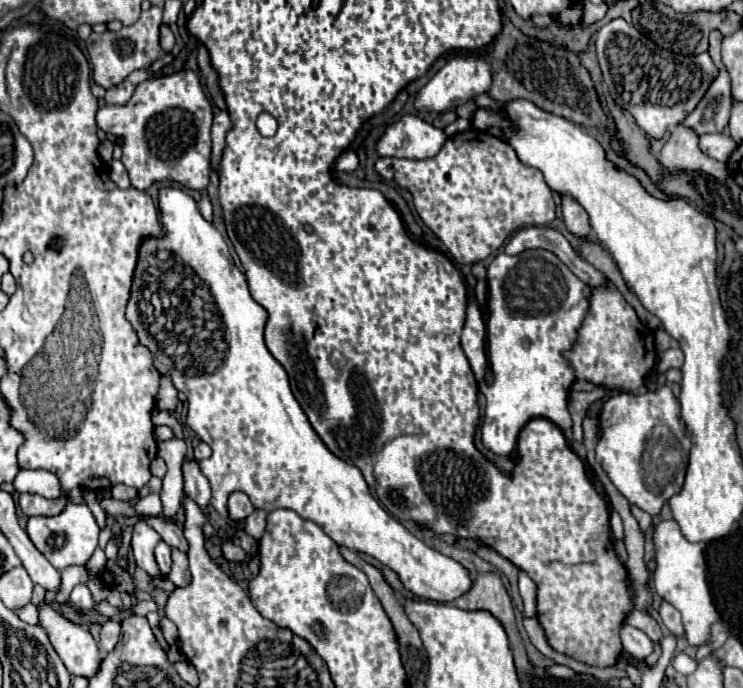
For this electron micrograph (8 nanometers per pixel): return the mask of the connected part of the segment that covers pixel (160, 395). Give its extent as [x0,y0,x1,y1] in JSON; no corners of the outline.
[155,372,179,412]

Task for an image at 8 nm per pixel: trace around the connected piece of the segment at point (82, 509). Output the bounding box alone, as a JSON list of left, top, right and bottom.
[27,502,99,570]

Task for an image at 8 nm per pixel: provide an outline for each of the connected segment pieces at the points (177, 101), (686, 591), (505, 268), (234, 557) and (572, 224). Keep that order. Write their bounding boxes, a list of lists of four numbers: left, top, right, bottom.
[[97,70,213,192],[653,520,719,646],[481,250,587,454],[221,540,247,562],[563,196,591,238]]

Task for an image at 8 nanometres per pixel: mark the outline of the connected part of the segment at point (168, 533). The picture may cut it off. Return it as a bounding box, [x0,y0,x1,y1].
[145,516,187,552]

